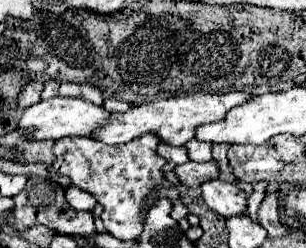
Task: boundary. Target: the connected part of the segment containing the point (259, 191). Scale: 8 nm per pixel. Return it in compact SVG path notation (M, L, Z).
M261 181L258 183L253 183L252 186L253 186L254 192L248 198L247 212L251 217L251 219L254 222L258 223L257 213L258 213L260 204L265 197L268 183L266 183L265 181Z

